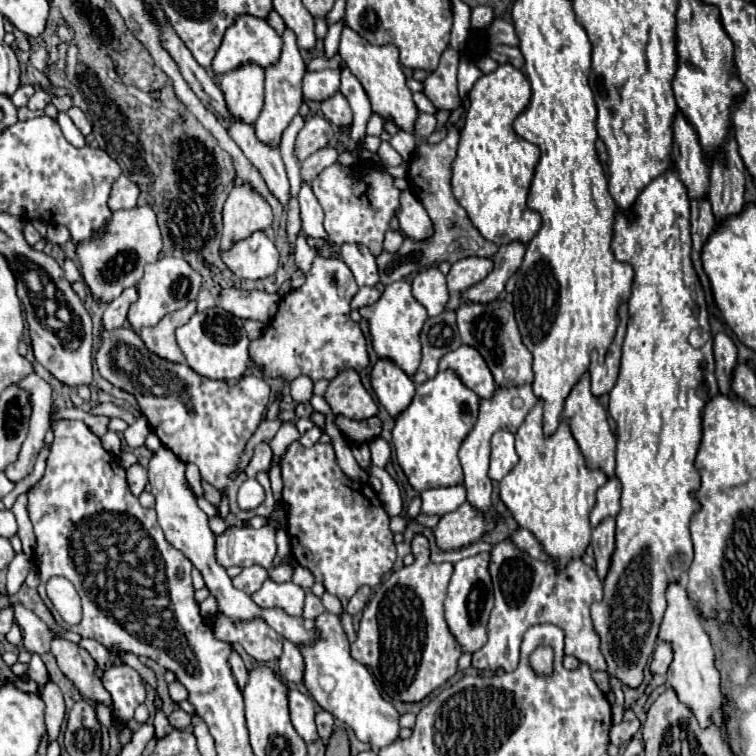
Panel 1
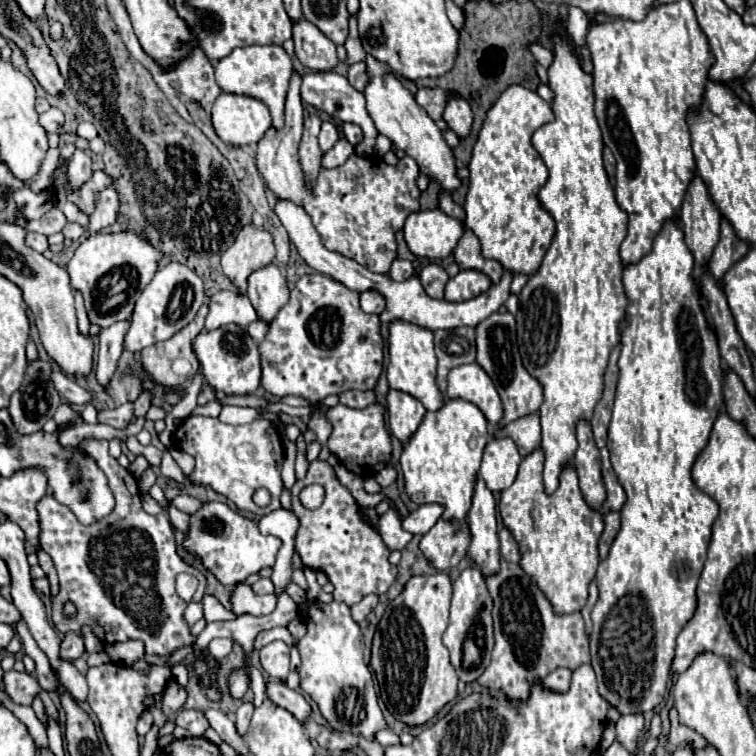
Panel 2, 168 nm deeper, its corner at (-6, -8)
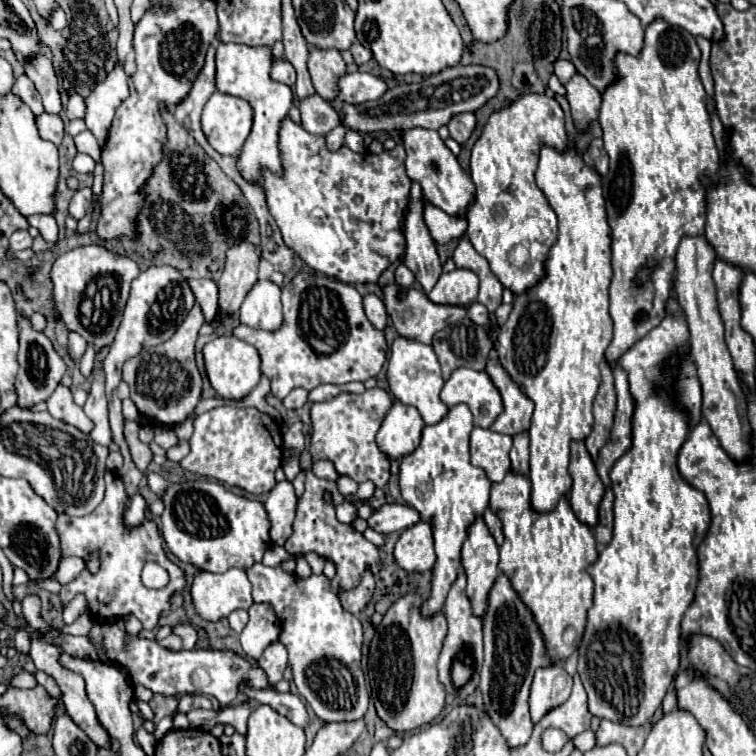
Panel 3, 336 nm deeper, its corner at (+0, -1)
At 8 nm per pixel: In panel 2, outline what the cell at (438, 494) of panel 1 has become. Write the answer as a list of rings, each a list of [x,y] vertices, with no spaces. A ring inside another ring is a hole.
[[[422,504],[416,512],[410,512],[404,518],[402,526],[412,534],[426,534],[438,522],[442,512],[444,512],[442,504]]]

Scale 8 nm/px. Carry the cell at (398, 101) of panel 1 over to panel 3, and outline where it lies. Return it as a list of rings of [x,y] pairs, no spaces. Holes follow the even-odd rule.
[[[408,129],[408,133],[402,133],[402,143],[408,153],[406,173],[412,181],[418,181],[422,185],[426,201],[440,207],[444,213],[452,217],[464,219],[476,199],[476,187],[470,175],[460,167],[458,159],[452,155],[452,151],[438,137],[438,133],[432,129]]]

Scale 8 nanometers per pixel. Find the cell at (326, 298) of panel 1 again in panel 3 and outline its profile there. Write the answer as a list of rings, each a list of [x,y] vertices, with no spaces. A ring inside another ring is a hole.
[[[298,273],[282,289],[284,323],[276,333],[238,325],[234,335],[254,345],[262,359],[262,373],[272,381],[272,395],[284,399],[294,387],[314,389],[324,383],[344,385],[376,377],[386,361],[384,333],[368,321],[362,295],[342,281],[320,273]]]

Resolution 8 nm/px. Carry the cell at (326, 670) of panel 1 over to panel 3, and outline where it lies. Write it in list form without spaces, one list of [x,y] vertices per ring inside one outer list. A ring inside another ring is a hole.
[[[262,563],[248,567],[246,575],[254,587],[254,603],[270,605],[280,623],[278,641],[286,647],[294,683],[314,713],[326,723],[364,717],[368,691],[360,666],[363,626],[358,617],[340,605],[336,593],[330,589],[330,579],[314,573],[302,579],[296,573],[284,573],[280,567],[266,567]]]

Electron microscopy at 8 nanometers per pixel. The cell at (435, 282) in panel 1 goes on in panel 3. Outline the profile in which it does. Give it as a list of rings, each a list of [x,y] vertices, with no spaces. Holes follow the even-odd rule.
[[[414,181],[408,195],[408,211],[404,215],[404,237],[406,237],[404,265],[414,273],[424,293],[430,293],[442,273],[442,265],[436,253],[434,239],[430,237],[422,217],[424,205],[426,201],[422,195],[422,187]]]

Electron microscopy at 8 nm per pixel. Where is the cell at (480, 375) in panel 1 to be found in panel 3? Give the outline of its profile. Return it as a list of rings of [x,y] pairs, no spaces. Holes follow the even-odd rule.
[[[456,369],[446,381],[440,399],[448,405],[468,405],[476,427],[490,427],[502,413],[502,397],[488,373],[474,369]]]

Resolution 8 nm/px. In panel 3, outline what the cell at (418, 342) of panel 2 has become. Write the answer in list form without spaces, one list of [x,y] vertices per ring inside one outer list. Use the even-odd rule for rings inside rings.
[[[398,337],[390,347],[388,383],[394,399],[408,407],[416,407],[426,425],[434,425],[442,421],[444,415],[448,413],[448,407],[440,401],[440,391],[444,387],[440,363],[430,345],[420,345],[418,341],[408,341],[404,337]]]

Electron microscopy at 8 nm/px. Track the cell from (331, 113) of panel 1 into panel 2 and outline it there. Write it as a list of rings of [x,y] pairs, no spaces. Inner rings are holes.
[[[344,122],[342,124],[342,134],[346,136],[346,140],[352,146],[356,146],[362,140],[362,128],[358,128],[358,124],[352,124],[352,122]]]

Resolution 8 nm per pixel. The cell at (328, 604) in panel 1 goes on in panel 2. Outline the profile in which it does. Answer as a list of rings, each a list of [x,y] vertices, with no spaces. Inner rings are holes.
[[[304,568],[304,576],[306,576],[308,586],[310,586],[310,590],[308,590],[308,598],[310,598],[312,602],[324,602],[324,604],[328,604],[328,602],[334,600],[332,594],[326,594],[326,592],[318,586],[318,582],[316,582],[316,574],[314,574],[310,568]]]

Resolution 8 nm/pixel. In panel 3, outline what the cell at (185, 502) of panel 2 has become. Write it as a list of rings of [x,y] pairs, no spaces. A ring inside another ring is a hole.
[[[146,471],[144,475],[146,475],[146,479],[148,479],[148,485],[150,485],[150,489],[152,489],[156,495],[164,493],[164,485],[168,485],[168,483],[164,481],[164,477],[162,477],[160,473],[154,473],[154,471]]]

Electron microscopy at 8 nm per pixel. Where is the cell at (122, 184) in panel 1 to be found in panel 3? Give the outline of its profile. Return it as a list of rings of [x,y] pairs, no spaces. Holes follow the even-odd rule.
[[[88,187],[86,189],[78,189],[74,193],[74,197],[72,197],[72,201],[70,201],[70,209],[68,209],[70,217],[82,219],[86,215],[90,203],[92,203],[92,189],[88,189]]]

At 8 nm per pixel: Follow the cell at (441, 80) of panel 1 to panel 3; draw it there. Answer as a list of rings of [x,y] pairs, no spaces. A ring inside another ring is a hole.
[[[460,113],[460,115],[452,117],[452,121],[448,123],[450,137],[460,145],[464,145],[470,139],[474,127],[476,127],[476,117],[472,113]]]

